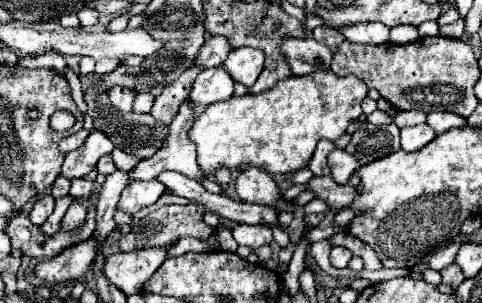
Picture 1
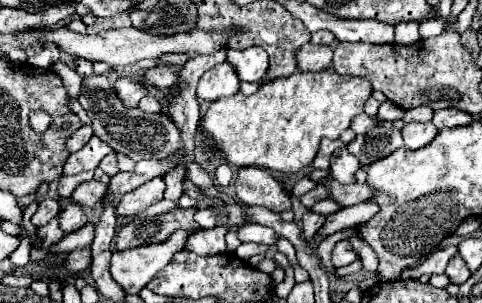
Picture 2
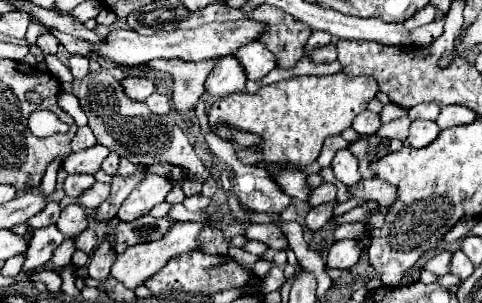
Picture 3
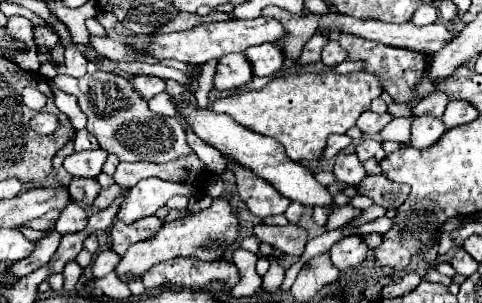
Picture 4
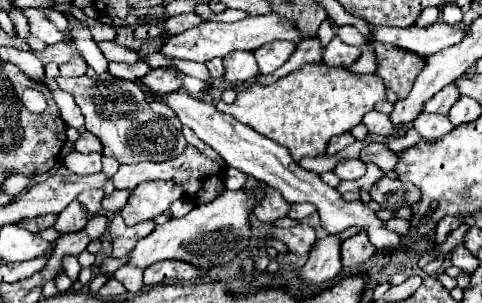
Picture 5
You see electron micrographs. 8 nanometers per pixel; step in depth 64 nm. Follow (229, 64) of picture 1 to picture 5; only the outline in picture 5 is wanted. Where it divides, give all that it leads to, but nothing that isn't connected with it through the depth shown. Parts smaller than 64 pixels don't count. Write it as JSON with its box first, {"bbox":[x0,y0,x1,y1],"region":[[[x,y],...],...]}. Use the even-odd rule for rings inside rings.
{"bbox":[254,42,296,74],"region":[[[270,42],[270,44],[260,46],[258,50],[254,50],[260,72],[272,74],[276,68],[280,68],[290,58],[294,50],[296,50],[296,44],[292,42]]]}

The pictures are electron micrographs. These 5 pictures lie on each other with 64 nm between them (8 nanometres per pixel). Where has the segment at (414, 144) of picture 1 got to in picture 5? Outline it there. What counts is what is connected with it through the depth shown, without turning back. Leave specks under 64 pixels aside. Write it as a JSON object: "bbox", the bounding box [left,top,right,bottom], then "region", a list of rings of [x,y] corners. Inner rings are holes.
{"bbox":[414,114,454,142],"region":[[[420,114],[414,120],[414,130],[422,136],[424,142],[436,142],[454,130],[454,124],[446,114]]]}

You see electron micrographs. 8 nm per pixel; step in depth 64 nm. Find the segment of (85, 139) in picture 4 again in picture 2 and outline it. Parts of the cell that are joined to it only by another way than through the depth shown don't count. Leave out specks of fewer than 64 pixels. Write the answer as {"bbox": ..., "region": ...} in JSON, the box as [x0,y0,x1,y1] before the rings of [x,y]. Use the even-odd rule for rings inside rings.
{"bbox":[66,126,92,152],"region":[[[82,126],[78,128],[68,140],[66,140],[66,146],[70,152],[76,152],[80,150],[84,144],[88,144],[88,140],[92,138],[92,126]]]}

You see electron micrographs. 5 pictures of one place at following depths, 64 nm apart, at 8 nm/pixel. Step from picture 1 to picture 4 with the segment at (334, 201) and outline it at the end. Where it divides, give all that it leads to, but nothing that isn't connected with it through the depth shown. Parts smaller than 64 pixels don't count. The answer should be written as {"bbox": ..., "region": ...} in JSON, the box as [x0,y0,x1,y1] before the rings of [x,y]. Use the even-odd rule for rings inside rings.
{"bbox":[358,176,410,210],"region":[[[366,176],[360,182],[358,190],[362,196],[372,198],[378,206],[382,206],[386,210],[400,208],[400,204],[404,204],[408,200],[408,194],[410,194],[408,184],[392,182],[386,176]]]}

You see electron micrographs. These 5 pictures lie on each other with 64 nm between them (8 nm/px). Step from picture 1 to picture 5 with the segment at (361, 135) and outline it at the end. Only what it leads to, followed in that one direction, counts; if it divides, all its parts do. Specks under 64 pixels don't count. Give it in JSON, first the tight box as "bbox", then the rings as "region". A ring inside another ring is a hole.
{"bbox":[360,144,398,172],"region":[[[368,144],[368,146],[360,152],[360,160],[364,160],[366,164],[368,164],[368,162],[374,162],[374,164],[380,166],[384,172],[390,172],[390,170],[394,170],[398,156],[396,156],[394,152],[390,152],[388,148],[384,148],[382,144]]]}

